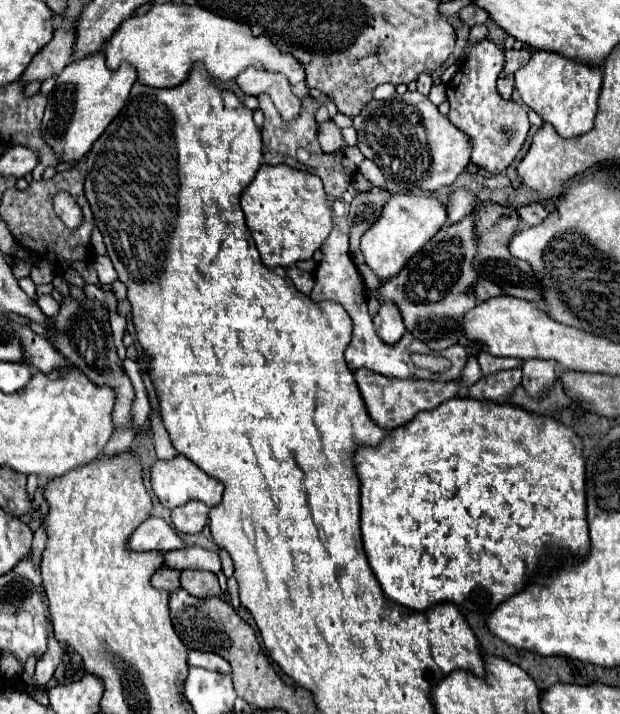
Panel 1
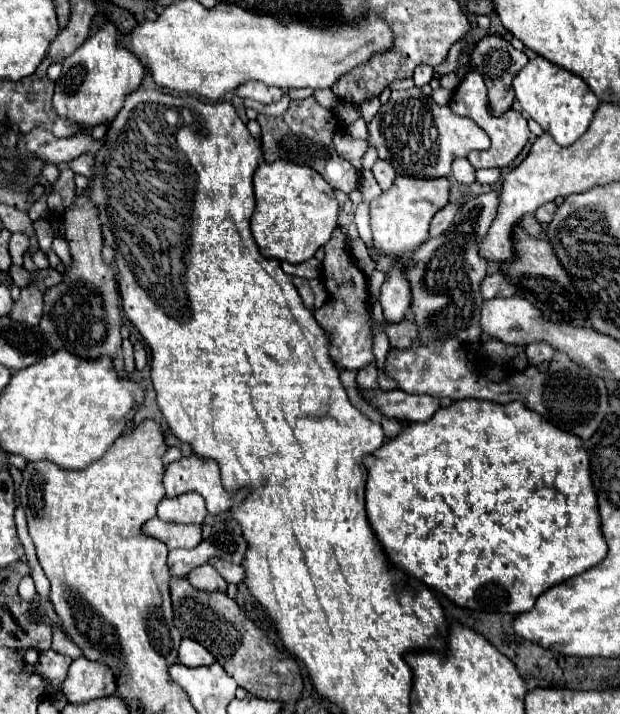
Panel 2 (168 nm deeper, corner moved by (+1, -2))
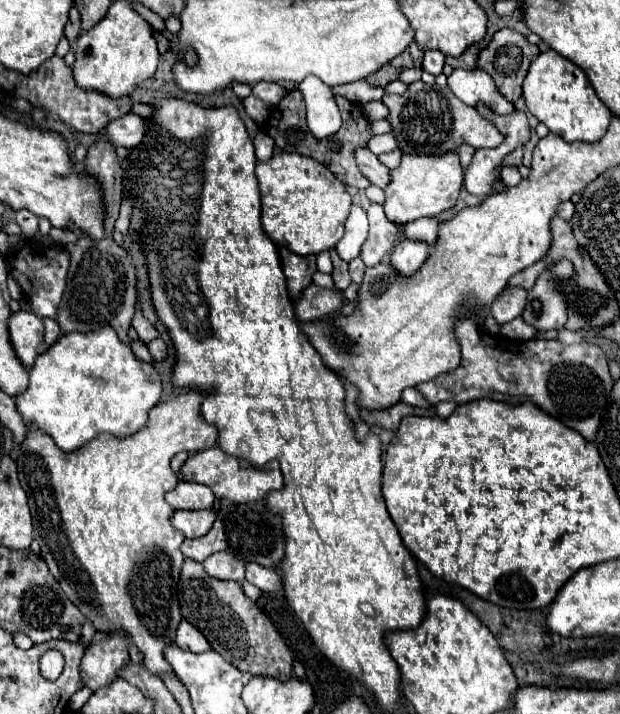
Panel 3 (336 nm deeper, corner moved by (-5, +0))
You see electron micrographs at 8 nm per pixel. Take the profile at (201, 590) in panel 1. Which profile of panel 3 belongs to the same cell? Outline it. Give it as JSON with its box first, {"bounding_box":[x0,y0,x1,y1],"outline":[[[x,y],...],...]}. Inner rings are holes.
{"bounding_box":[202,552,244,582],"outline":[[[216,552],[214,556],[208,556],[202,564],[204,570],[214,578],[244,582],[244,562],[236,556],[230,556],[228,552]]]}

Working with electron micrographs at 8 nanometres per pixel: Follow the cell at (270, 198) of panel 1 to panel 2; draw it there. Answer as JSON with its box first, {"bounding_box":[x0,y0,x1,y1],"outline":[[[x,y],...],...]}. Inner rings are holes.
{"bounding_box":[250,160,338,264],"outline":[[[284,160],[272,164],[262,162],[254,174],[254,196],[256,206],[250,228],[264,258],[292,264],[310,260],[338,226],[338,200],[334,198],[332,186],[308,166]]]}

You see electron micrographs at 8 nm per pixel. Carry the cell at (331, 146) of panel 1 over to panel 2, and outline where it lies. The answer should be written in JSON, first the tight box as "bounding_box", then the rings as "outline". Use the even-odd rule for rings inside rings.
{"bounding_box":[332,130,368,170],"outline":[[[338,130],[336,136],[332,138],[332,144],[344,160],[348,160],[352,166],[356,166],[360,170],[360,158],[368,148],[366,140],[354,140],[346,130]]]}

